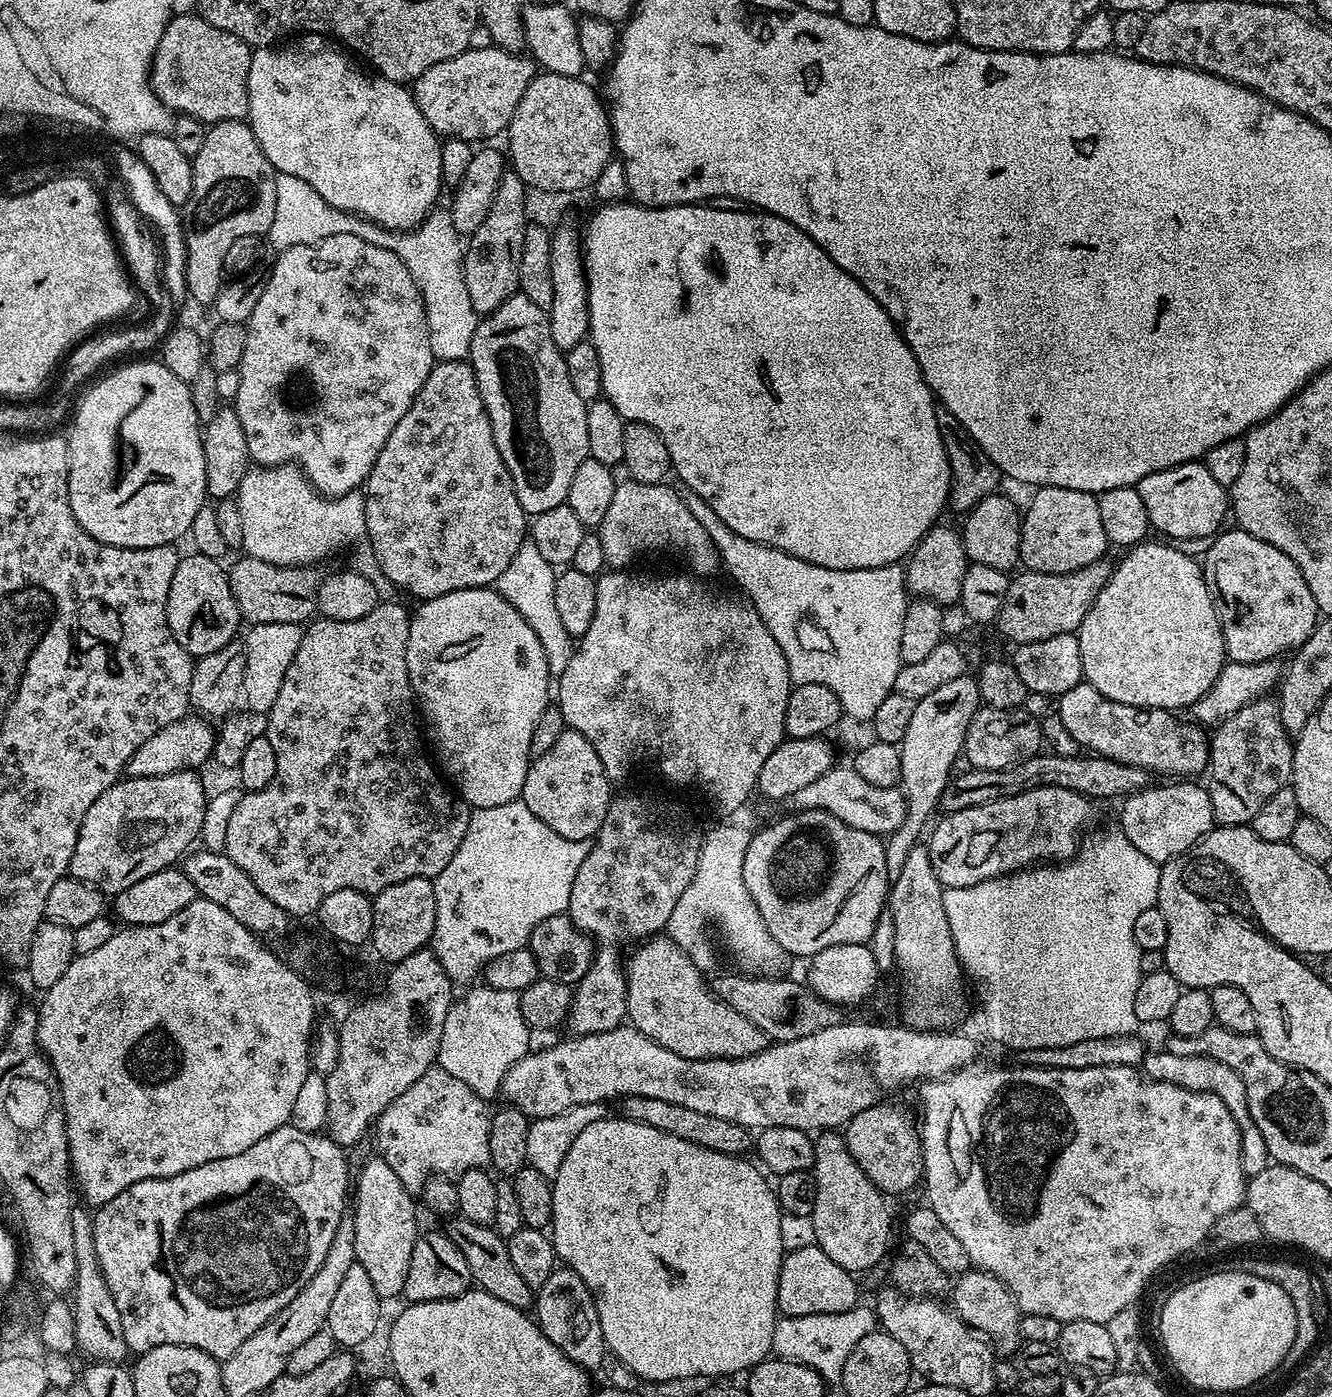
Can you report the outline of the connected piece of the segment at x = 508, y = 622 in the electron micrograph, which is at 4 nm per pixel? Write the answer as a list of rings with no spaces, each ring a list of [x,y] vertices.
[[[492,586],[454,590],[450,594],[442,594],[433,600],[423,601],[419,607],[417,612],[411,613],[408,621],[410,634],[406,642],[406,670],[410,674],[412,693],[416,695],[423,723],[426,728],[428,723],[428,728],[432,731],[432,740],[436,743],[435,759],[443,775],[450,781],[451,787],[455,789],[460,799],[468,803],[469,809],[472,810],[486,806],[502,806],[511,800],[521,799],[530,763],[530,738],[534,738],[534,726],[538,718],[542,718],[542,714],[550,707],[548,659],[542,650],[542,642],[538,642],[538,634],[530,630],[530,622],[526,622],[526,618],[522,618],[522,614],[518,614],[518,610],[514,610],[514,606],[510,606],[510,602],[506,602],[506,598],[502,598]]]

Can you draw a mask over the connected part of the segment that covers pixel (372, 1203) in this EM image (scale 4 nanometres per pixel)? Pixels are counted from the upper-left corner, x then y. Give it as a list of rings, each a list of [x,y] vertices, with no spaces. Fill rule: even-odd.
[[[375,1158],[375,1160],[368,1160],[360,1168],[360,1177],[355,1177],[354,1180],[354,1204],[356,1200],[356,1209],[350,1212],[352,1221],[354,1222],[354,1254],[356,1255],[356,1263],[360,1264],[366,1269],[366,1274],[370,1277],[370,1282],[374,1286],[376,1293],[380,1295],[381,1301],[388,1302],[391,1296],[399,1297],[404,1291],[406,1286],[406,1270],[410,1270],[410,1254],[414,1254],[414,1242],[418,1235],[418,1227],[416,1228],[416,1208],[412,1205],[414,1200],[413,1193],[404,1188],[402,1182],[399,1180],[397,1174],[387,1165],[387,1162],[381,1158]]]

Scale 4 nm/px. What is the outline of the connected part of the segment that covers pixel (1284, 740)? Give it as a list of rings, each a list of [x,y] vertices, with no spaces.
[[[1261,698],[1242,706],[1230,718],[1215,725],[1210,736],[1206,787],[1210,794],[1210,806],[1215,823],[1220,826],[1230,824],[1251,825],[1254,814],[1262,810],[1262,805],[1278,790],[1289,787],[1292,779],[1292,749],[1294,740],[1280,721],[1280,705],[1275,699]]]

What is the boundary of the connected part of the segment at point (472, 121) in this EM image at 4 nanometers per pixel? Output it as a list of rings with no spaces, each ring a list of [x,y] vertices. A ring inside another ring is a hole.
[[[470,46],[462,54],[454,58],[446,58],[446,62],[438,62],[438,66],[430,66],[411,85],[410,91],[416,99],[418,110],[422,110],[422,118],[426,118],[428,125],[436,132],[437,137],[453,136],[459,140],[488,142],[491,136],[496,136],[507,129],[518,102],[522,99],[532,78],[538,72],[538,65],[531,56],[519,52],[507,52],[495,46],[476,48]]]

